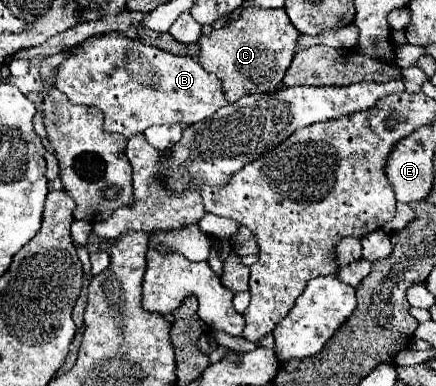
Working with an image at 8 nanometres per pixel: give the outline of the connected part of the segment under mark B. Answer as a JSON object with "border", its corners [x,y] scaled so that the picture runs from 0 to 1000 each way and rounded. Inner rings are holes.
{"border":[[[271,83],[197,104],[183,124],[188,130],[170,135],[133,171],[128,228],[170,269],[229,280],[248,342],[298,358],[353,321],[431,326],[486,301],[500,280],[523,269],[509,212],[436,145],[372,135],[358,119],[335,119]]]}

